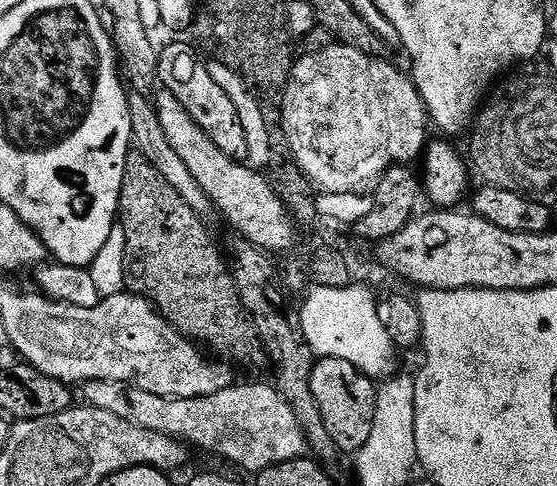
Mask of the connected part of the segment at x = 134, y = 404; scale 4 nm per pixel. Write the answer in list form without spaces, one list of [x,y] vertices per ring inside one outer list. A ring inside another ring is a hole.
[[[91,380],[84,383],[83,390],[88,405],[111,412],[111,416],[119,416],[139,428],[171,436],[190,447],[210,450],[234,462],[241,470],[265,470],[268,466],[304,458],[307,454],[303,428],[299,420],[295,420],[295,412],[291,412],[287,400],[283,400],[273,384],[234,384],[228,390],[220,390],[206,398],[164,398],[119,380]]]

